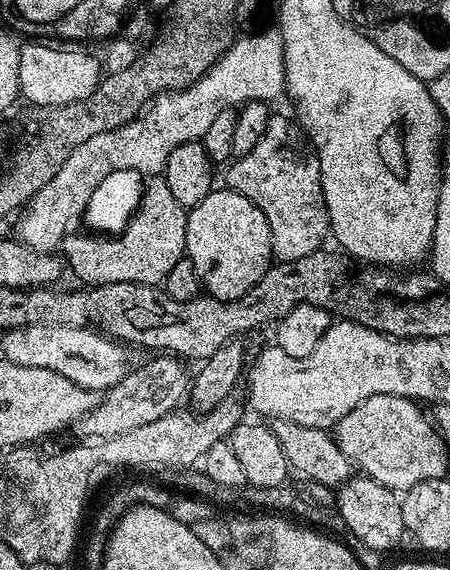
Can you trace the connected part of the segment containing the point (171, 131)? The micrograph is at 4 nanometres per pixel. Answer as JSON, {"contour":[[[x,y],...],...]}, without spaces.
{"contour":[[[274,29],[258,31],[255,35],[239,34],[200,81],[183,91],[165,91],[131,123],[108,129],[108,133],[96,133],[96,137],[88,137],[84,145],[76,145],[76,149],[68,153],[64,165],[56,169],[56,177],[32,196],[17,216],[17,238],[33,251],[57,252],[62,240],[71,234],[73,227],[70,226],[83,218],[92,193],[108,174],[117,170],[138,170],[144,177],[162,175],[172,149],[201,141],[221,111],[237,108],[249,99],[274,101],[285,90],[282,36]]]}

